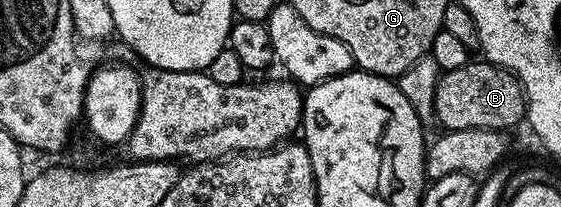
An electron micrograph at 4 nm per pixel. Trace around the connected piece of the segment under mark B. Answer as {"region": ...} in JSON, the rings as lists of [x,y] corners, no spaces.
{"region":[[[471,60],[464,64],[464,68],[452,68],[439,73],[434,116],[443,131],[484,128],[510,132],[513,126],[523,125],[526,93],[518,77],[509,70],[493,66],[485,60]]]}

